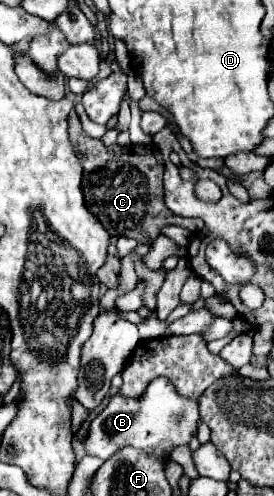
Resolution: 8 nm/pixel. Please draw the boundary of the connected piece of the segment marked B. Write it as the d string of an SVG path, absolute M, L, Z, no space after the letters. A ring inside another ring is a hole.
M158 376L148 384L148 388L138 400L126 398L122 394L112 396L102 414L96 416L96 420L92 420L90 434L84 440L84 448L88 454L96 454L105 461L124 446L132 446L168 464L172 450L190 444L190 440L196 436L198 418L198 400L180 396L168 378Z

